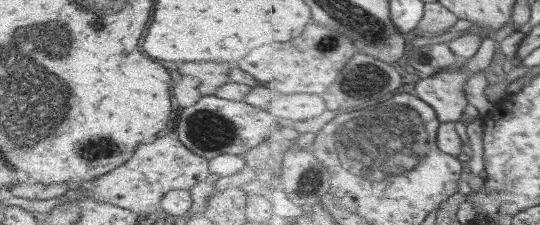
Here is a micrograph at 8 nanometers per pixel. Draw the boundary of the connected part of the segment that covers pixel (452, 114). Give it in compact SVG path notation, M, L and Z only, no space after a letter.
M463 64L457 68L443 69L431 76L421 76L415 86L416 95L436 110L440 121L456 122L464 117L469 104L465 96L465 84L470 75L473 74Z

